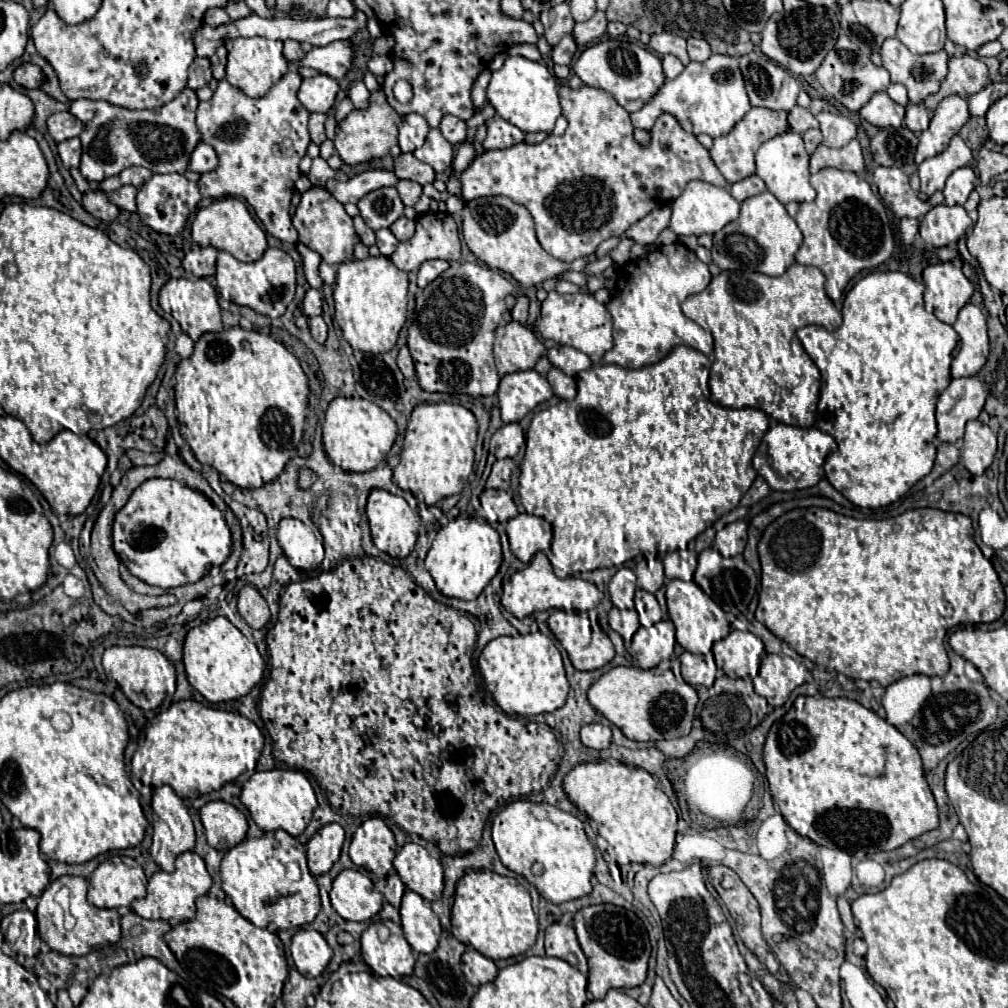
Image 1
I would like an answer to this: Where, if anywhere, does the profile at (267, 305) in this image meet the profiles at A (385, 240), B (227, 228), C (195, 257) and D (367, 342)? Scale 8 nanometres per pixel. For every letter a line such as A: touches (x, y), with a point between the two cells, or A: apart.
A: apart
B: touches (239, 259)
C: touches (215, 262)
D: apart

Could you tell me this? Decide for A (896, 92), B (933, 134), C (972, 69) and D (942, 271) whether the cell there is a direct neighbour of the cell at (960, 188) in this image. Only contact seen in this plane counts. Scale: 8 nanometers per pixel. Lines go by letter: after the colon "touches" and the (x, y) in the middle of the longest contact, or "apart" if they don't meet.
A: apart
B: apart
C: apart
D: apart

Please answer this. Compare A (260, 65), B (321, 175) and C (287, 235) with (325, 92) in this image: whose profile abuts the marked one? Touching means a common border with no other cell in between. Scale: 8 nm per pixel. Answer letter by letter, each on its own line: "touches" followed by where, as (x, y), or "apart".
A: apart
B: apart
C: touches (299, 99)

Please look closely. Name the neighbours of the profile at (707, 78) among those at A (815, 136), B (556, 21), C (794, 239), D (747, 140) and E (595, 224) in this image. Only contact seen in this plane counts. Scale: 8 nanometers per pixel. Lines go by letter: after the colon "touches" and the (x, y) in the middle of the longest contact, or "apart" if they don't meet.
A: apart
B: apart
C: apart
D: touches (734, 124)
E: touches (676, 119)

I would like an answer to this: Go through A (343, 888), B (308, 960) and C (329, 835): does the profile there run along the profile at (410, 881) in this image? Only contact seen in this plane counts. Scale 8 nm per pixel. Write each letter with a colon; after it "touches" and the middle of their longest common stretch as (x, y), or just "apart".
A: apart
B: apart
C: apart

